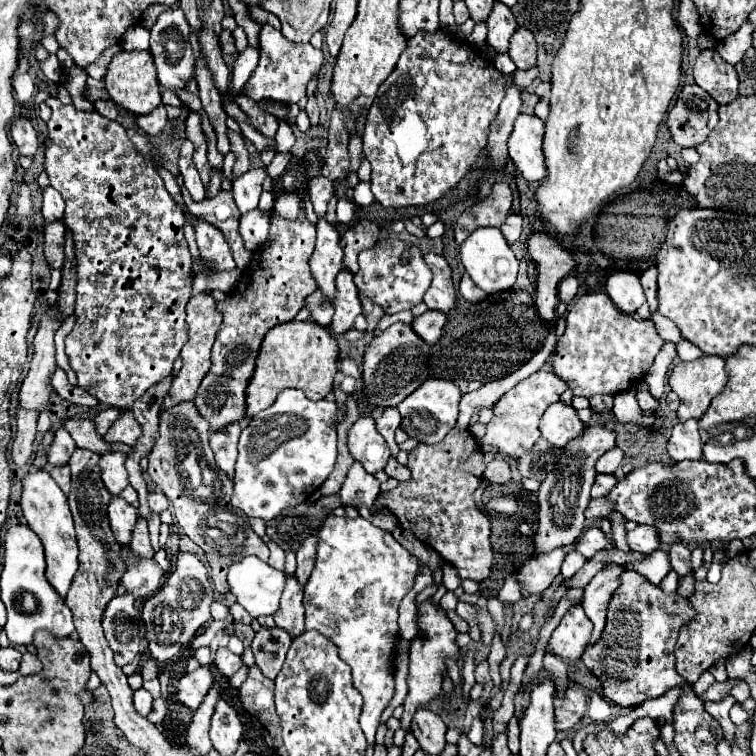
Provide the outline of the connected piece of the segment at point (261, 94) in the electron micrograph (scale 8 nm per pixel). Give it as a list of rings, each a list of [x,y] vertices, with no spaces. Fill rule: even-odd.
[[[263,25],[259,33],[259,63],[243,87],[243,93],[253,101],[277,101],[285,105],[299,103],[307,93],[309,79],[319,73],[323,65],[323,51],[309,43],[291,43],[281,31]]]

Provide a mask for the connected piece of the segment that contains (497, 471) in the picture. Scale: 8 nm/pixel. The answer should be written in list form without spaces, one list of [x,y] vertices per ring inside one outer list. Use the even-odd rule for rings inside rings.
[[[495,459],[491,463],[487,463],[487,469],[483,473],[483,479],[487,483],[509,483],[511,481],[511,473],[509,473],[509,465],[507,461],[501,461],[501,459]]]

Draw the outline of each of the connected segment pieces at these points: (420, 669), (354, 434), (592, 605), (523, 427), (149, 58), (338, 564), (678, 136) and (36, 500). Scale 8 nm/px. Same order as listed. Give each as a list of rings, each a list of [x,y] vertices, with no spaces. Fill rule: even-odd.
[[[425,601],[419,605],[419,611],[417,611],[417,623],[419,623],[419,635],[411,641],[411,651],[409,651],[409,695],[403,703],[405,711],[401,715],[401,729],[409,731],[411,729],[411,717],[413,713],[417,711],[419,705],[425,705],[429,703],[433,697],[439,695],[441,691],[441,683],[443,683],[443,673],[447,671],[445,669],[445,659],[447,657],[455,657],[459,659],[459,647],[455,645],[455,637],[457,637],[457,631],[453,627],[453,623],[447,619],[445,611],[441,607],[435,607],[433,601]]]
[[[359,417],[347,429],[347,447],[355,461],[359,461],[367,473],[381,471],[385,461],[391,457],[385,439],[377,433],[375,421],[371,417]]]
[[[611,565],[609,569],[599,571],[599,573],[593,577],[593,581],[585,587],[581,607],[585,609],[587,617],[589,617],[591,623],[595,625],[591,645],[593,645],[593,643],[601,637],[601,633],[603,633],[607,603],[609,603],[611,595],[615,593],[615,589],[617,589],[617,585],[619,585],[619,577],[621,577],[623,571],[625,571],[623,565]]]
[[[537,371],[531,377],[519,381],[495,405],[495,409],[493,409],[495,415],[487,425],[487,435],[483,439],[479,439],[479,445],[481,447],[483,445],[493,445],[493,447],[501,449],[503,453],[507,453],[511,457],[521,457],[541,437],[541,433],[539,433],[541,415],[545,413],[545,409],[549,405],[559,401],[559,397],[561,397],[561,393],[565,389],[567,389],[567,383],[563,379],[559,379],[555,373],[551,373],[551,371]]]
[[[119,51],[105,73],[105,89],[109,97],[125,111],[133,115],[145,115],[161,105],[161,89],[157,85],[157,73],[153,69],[153,55],[149,51]]]
[[[327,517],[327,521],[323,523],[323,527],[319,529],[317,533],[317,557],[315,557],[315,567],[313,567],[313,573],[307,581],[307,587],[305,587],[305,595],[303,595],[303,607],[305,607],[305,629],[311,631],[319,631],[321,635],[325,635],[327,639],[333,641],[333,645],[339,647],[339,655],[343,661],[349,663],[351,671],[353,671],[353,687],[361,693],[363,697],[363,713],[361,713],[361,729],[367,737],[367,743],[369,745],[375,745],[375,731],[379,727],[379,719],[383,715],[383,711],[387,709],[387,705],[391,703],[393,699],[393,693],[395,693],[395,681],[393,681],[393,655],[395,655],[395,645],[397,645],[397,639],[399,639],[399,627],[397,627],[397,609],[399,609],[399,603],[401,599],[413,589],[415,585],[415,575],[417,575],[417,569],[419,569],[419,561],[415,555],[411,555],[407,549],[403,549],[391,533],[375,527],[371,521],[363,519],[363,517],[357,517],[357,519],[349,519],[349,517]]]
[[[685,85],[669,111],[667,127],[679,147],[697,147],[717,125],[717,101],[697,85]]]
[[[39,469],[35,473],[27,473],[23,479],[23,495],[21,495],[21,507],[23,515],[29,523],[29,527],[35,531],[35,535],[41,539],[45,547],[45,557],[47,557],[47,571],[45,577],[51,583],[51,587],[65,597],[73,575],[79,567],[77,561],[77,539],[75,539],[75,529],[73,529],[73,517],[67,505],[67,497],[61,491],[61,487],[55,485],[55,481],[49,477],[49,471]]]

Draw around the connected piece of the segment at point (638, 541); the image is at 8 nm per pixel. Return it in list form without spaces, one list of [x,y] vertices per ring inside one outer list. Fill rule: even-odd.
[[[639,525],[637,529],[627,531],[627,543],[631,551],[639,551],[639,553],[653,553],[653,549],[661,545],[657,541],[657,533],[653,533],[649,525]]]

